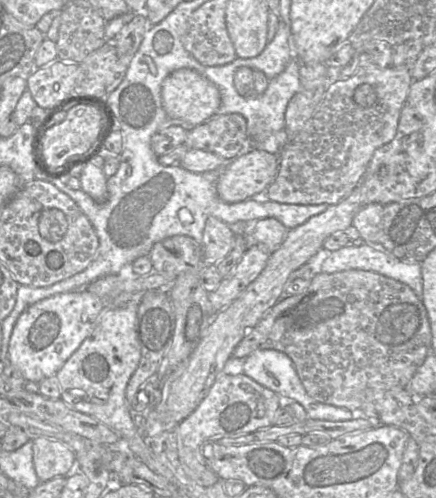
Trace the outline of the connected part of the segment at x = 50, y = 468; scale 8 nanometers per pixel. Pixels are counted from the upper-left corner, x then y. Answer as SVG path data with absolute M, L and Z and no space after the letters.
M46 437L33 440L33 464L40 482L65 476L75 460L75 452L61 441Z

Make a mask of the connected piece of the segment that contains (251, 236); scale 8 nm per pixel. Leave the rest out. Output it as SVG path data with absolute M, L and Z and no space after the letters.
M263 218L246 223L244 233L248 246L258 245L268 253L277 250L288 233L288 229L275 218Z

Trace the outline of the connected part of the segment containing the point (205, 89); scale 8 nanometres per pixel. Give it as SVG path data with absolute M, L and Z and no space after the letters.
M181 68L170 73L162 82L161 98L169 119L180 119L196 126L214 116L221 104L218 88L198 72Z

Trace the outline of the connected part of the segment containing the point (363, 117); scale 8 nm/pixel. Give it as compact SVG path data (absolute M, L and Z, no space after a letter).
M365 52L358 54L359 66L357 71L351 77L345 80L338 80L327 88L322 100L315 108L312 117L305 124L304 128L300 131L294 140L288 140L288 143L280 152L280 161L277 175L265 191L265 195L269 198L269 200L284 204L327 204L329 206L337 204L343 198L345 198L363 179L375 150L390 142L396 135L401 109L405 103L410 85L413 81L409 69L406 65L382 68L373 63L373 59L369 54Z

